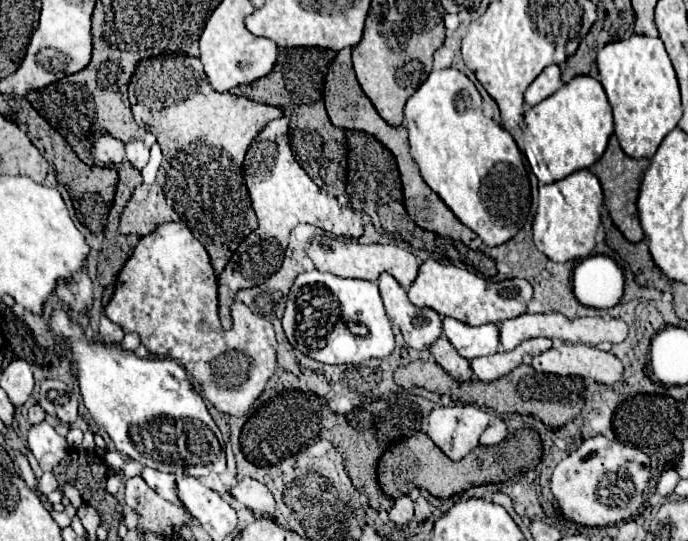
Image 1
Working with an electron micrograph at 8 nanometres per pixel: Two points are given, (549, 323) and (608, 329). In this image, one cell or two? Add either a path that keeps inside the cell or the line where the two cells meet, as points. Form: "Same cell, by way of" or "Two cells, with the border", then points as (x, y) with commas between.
Same cell, by way of (555, 330)

